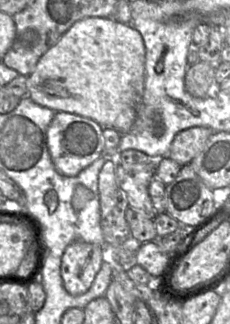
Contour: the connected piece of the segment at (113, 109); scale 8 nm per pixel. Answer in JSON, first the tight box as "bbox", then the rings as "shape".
{"bbox":[27,17,145,134],"shape":[[[86,17],[75,22],[39,59],[34,71],[27,77],[27,95],[38,105],[47,107],[55,112],[69,112],[90,118],[103,128],[109,127],[117,130],[120,134],[128,133],[135,121],[138,104],[142,101],[145,81],[145,45],[138,30],[131,24],[117,22],[113,18]]]}

